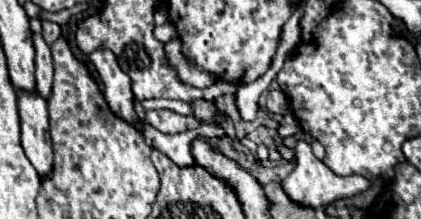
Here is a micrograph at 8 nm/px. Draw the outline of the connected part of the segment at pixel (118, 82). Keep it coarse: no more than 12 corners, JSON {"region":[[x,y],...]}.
{"region":[[99,47],[87,55],[107,93],[111,111],[131,123],[131,79],[113,51]]}

